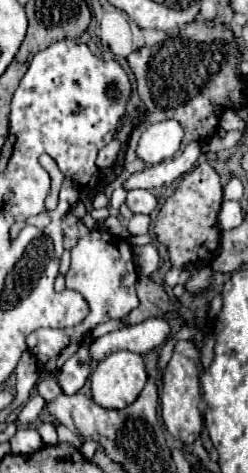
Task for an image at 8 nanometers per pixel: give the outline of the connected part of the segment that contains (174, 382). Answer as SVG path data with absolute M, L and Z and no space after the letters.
M177 341L171 361L167 363L163 371L163 387L159 393L161 409L163 409L163 421L167 425L167 431L181 439L185 445L191 445L203 428L203 416L199 403L202 401L201 389L199 389L199 351L195 349L193 341Z

